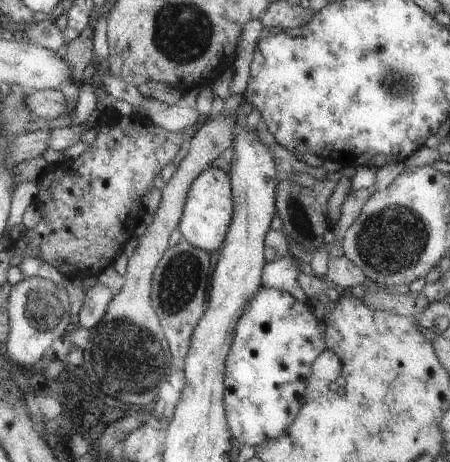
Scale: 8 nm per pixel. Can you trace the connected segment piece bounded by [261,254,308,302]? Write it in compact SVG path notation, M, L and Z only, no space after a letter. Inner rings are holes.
M292 254L284 255L275 261L266 261L261 276L262 287L279 288L288 291L300 302L308 302L306 292L298 283L298 268Z

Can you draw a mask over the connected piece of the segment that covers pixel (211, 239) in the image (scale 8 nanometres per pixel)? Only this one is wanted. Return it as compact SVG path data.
M209 167L192 181L177 226L185 240L192 246L212 253L214 250L218 250L220 246L223 246L223 240L227 235L233 210L231 177L222 169Z

